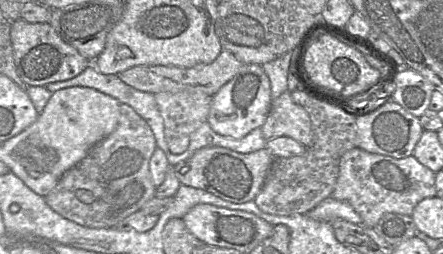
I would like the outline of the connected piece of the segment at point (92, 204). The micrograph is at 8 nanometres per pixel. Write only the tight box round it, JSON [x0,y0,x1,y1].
[44,103,156,227]

